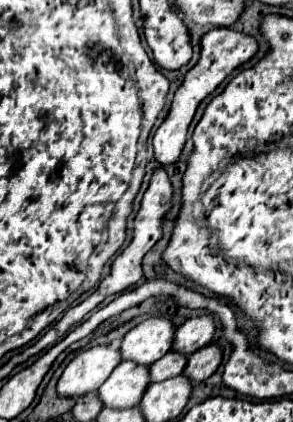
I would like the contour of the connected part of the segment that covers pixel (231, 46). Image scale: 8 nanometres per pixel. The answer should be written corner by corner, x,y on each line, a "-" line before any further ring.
214,28
202,38
202,52
200,52
198,64
186,74
182,86
174,94
170,114
166,116
166,120
160,124
160,128
154,134
154,158
156,158
156,162
160,162
162,166
178,162
178,158
182,154
182,148
186,144
188,126
190,126
190,122
196,114
198,104
206,96
210,96
222,84
222,80
228,74
232,74
238,66
242,66
250,58
254,58
256,52
258,52
258,42
256,42
254,36
248,36
248,34
230,30
230,28

